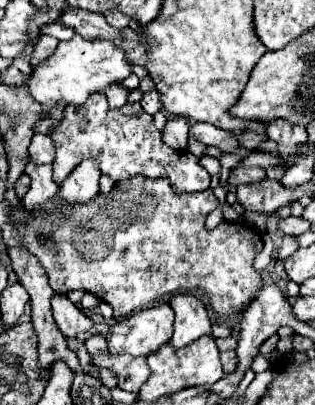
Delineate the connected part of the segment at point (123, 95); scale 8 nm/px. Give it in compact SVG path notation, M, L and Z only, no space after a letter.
M119 83L109 85L109 89L105 89L105 93L107 93L107 99L109 99L111 107L123 107L129 99L129 91L125 87L121 87Z

